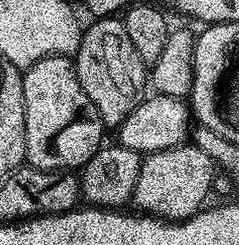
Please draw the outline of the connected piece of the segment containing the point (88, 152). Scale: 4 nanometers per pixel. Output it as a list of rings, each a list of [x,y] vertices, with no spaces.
[[[63,54],[43,58],[27,67],[22,77],[24,157],[27,165],[39,170],[79,171],[100,151],[106,127],[90,96],[82,92],[73,59]]]

